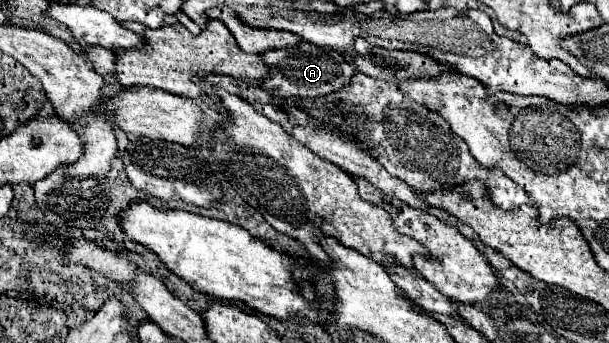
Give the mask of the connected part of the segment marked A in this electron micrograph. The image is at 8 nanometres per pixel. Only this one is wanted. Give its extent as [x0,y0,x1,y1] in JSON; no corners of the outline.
[261,42,355,98]

